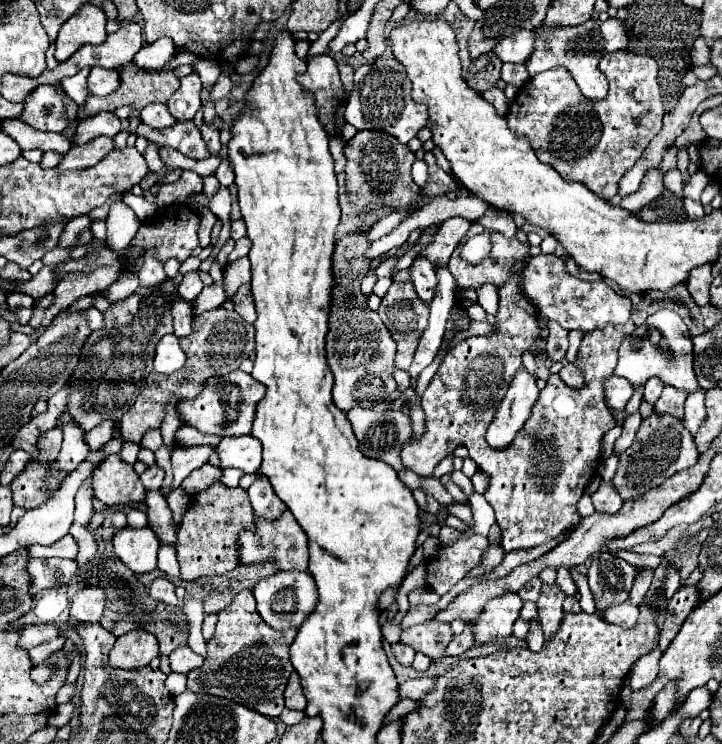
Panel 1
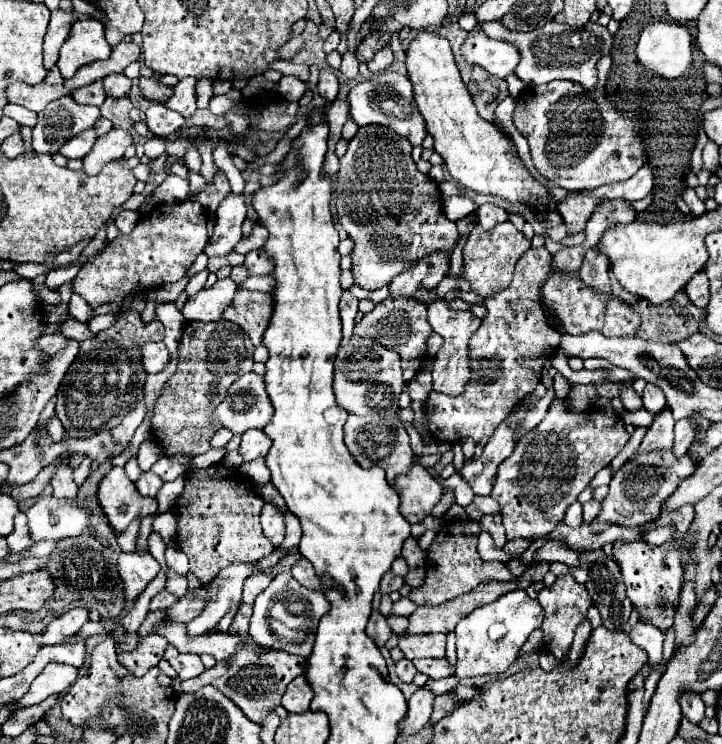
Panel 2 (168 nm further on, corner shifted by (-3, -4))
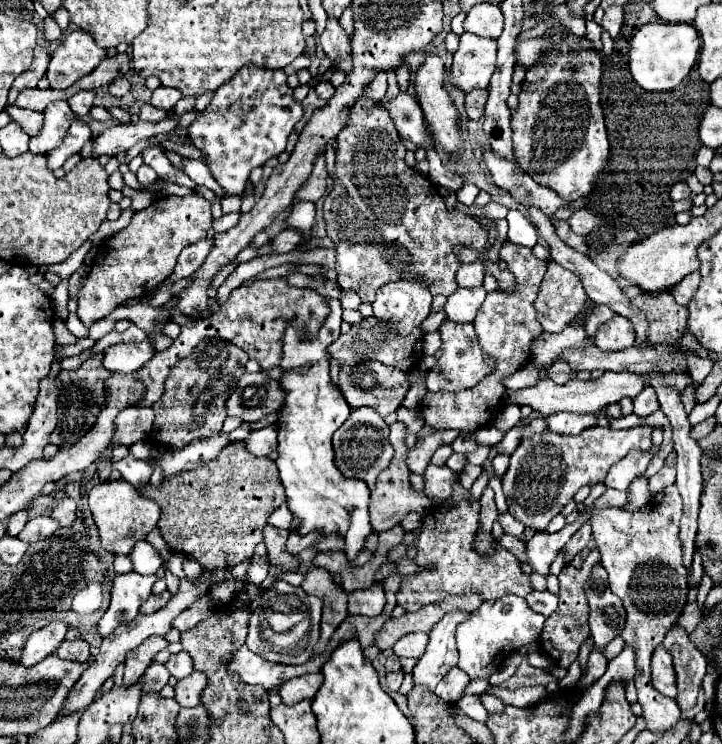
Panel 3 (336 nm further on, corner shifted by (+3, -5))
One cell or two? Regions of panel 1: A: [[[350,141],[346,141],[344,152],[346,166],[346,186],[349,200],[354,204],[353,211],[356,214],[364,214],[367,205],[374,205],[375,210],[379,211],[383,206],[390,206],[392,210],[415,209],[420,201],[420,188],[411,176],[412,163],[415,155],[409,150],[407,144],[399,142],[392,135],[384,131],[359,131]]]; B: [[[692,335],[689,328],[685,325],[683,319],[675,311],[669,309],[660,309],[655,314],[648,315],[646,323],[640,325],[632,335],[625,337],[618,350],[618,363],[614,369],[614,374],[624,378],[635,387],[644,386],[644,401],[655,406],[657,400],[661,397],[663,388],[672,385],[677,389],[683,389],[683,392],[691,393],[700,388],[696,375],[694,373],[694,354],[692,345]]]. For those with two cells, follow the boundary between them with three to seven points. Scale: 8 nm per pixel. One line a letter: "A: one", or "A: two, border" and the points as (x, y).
A: one
B: two, border (644, 385), (651, 376), (656, 375), (666, 385)

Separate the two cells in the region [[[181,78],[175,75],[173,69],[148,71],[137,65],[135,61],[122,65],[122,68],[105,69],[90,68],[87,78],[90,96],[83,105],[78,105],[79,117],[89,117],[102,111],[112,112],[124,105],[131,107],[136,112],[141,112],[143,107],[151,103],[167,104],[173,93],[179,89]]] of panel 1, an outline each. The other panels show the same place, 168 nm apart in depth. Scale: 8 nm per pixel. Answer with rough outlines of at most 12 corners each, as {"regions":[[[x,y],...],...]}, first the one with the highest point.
{"regions":[[[122,65],[120,87],[88,96],[79,117],[124,105],[138,113],[167,104],[181,81],[173,69],[148,71]],[[90,68],[90,96],[106,97],[120,87],[115,69]]]}

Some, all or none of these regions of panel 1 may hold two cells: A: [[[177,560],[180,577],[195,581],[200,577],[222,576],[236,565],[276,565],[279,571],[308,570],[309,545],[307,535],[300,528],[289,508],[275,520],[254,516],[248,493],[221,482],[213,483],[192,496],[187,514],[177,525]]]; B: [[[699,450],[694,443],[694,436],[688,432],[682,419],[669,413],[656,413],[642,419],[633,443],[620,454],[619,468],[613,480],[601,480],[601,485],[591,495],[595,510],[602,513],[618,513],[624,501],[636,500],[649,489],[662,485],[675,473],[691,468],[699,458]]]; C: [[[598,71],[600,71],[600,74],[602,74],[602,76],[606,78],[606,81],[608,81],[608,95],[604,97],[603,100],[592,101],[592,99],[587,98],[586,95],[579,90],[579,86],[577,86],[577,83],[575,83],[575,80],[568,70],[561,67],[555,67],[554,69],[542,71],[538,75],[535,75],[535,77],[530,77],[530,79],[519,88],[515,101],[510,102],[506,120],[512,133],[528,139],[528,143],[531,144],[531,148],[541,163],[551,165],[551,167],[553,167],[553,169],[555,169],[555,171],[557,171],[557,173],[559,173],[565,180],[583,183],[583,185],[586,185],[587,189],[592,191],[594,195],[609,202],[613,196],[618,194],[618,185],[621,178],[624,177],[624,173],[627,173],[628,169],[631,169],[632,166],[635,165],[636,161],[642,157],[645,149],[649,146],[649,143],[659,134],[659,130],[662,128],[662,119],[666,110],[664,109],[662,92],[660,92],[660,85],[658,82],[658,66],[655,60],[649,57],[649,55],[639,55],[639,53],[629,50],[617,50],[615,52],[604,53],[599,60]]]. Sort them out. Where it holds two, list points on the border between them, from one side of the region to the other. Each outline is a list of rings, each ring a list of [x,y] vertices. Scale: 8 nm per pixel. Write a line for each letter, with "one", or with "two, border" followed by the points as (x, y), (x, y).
A: two, border (254, 516), (253, 526), (244, 527), (238, 533), (237, 551), (239, 563)
B: two, border (612, 480), (611, 482), (615, 489), (624, 500)
C: one

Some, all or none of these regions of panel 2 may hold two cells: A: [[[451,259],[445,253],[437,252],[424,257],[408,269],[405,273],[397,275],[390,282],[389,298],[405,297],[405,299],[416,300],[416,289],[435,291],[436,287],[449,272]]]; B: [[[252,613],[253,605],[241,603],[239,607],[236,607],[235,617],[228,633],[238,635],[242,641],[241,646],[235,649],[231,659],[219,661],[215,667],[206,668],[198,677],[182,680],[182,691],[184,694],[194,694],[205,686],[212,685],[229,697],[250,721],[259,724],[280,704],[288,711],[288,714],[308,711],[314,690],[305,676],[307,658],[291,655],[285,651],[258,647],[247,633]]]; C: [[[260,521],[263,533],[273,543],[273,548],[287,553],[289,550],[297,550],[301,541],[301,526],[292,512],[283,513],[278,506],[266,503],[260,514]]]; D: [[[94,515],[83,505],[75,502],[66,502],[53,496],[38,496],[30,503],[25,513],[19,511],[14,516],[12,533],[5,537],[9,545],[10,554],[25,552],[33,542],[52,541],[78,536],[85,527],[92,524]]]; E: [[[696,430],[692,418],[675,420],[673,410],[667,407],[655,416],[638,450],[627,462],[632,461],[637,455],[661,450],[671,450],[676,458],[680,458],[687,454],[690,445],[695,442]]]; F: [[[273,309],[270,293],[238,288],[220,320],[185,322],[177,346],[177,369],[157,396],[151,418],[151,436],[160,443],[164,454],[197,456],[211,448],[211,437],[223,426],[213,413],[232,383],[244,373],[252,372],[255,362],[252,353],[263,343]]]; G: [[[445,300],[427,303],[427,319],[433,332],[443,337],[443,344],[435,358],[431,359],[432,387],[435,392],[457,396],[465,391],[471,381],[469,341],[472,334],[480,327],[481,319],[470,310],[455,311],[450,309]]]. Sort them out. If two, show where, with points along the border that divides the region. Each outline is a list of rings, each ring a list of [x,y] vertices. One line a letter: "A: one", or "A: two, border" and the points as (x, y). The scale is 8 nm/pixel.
A: one
B: two, border (304, 674), (299, 674), (286, 686), (281, 695), (281, 703)
C: two, border (283, 513), (285, 535), (279, 548)
D: two, border (25, 513), (29, 536), (33, 541)
E: two, border (676, 420), (674, 435), (671, 449)
F: two, border (221, 319), (234, 322), (251, 340), (254, 347)
G: one

